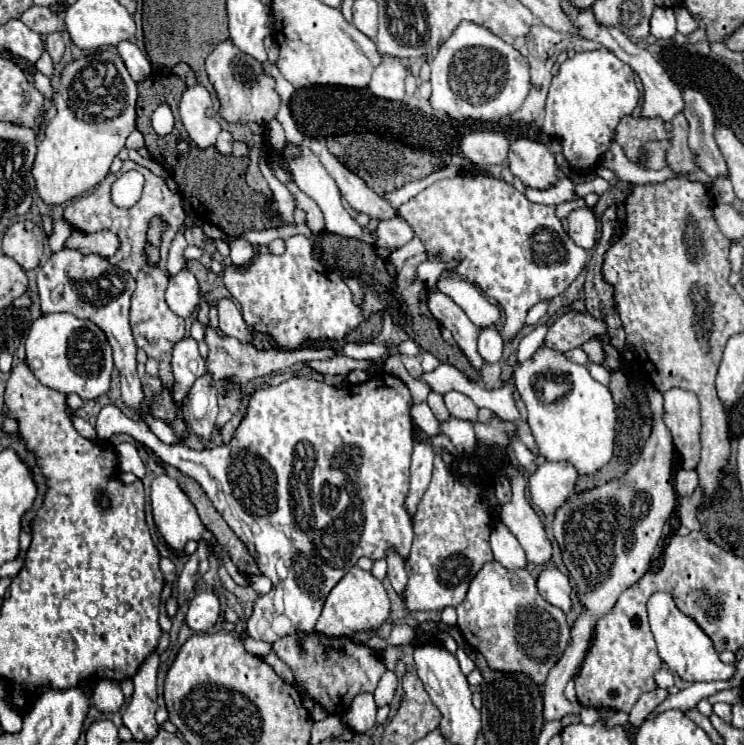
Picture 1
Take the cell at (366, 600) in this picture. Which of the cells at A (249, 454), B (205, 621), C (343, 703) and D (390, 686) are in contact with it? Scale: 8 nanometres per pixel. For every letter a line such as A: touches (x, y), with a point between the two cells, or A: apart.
A: touches (329, 592)
B: apart
C: touches (331, 636)
D: apart

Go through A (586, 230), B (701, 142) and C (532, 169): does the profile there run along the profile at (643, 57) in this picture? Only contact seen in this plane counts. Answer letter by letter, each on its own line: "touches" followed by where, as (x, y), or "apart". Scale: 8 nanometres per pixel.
A: apart
B: touches (683, 98)
C: apart

